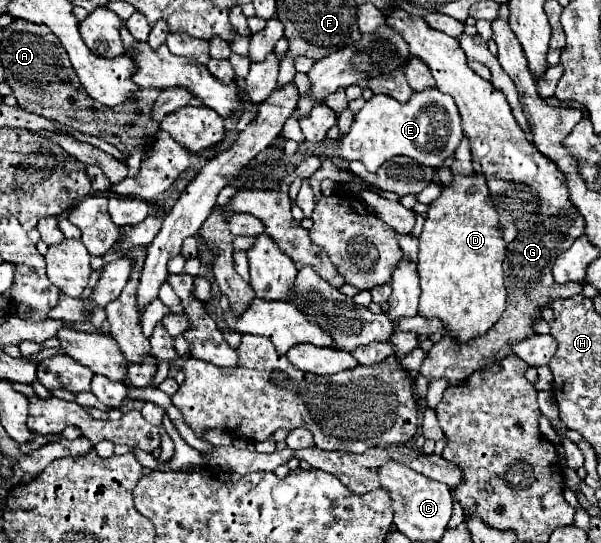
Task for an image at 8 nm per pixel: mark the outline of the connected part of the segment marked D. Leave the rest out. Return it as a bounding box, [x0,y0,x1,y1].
[418,175,506,343]

